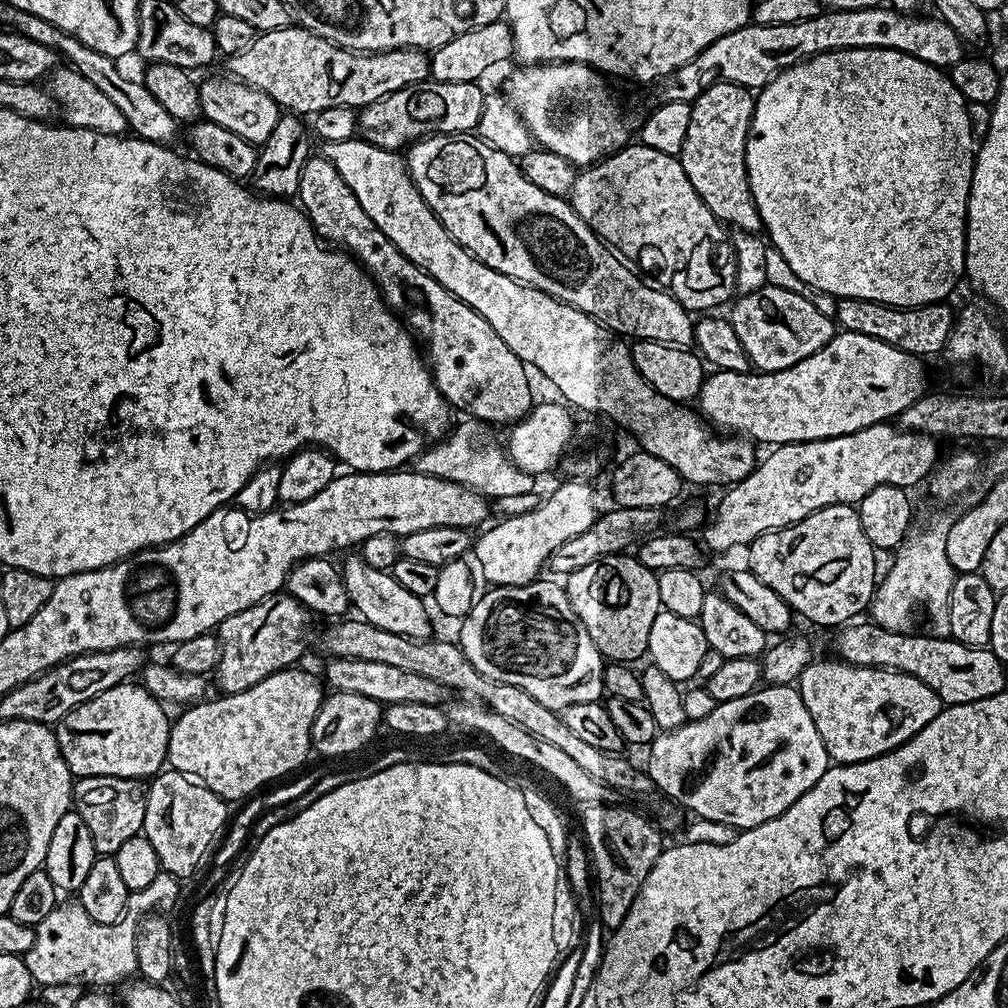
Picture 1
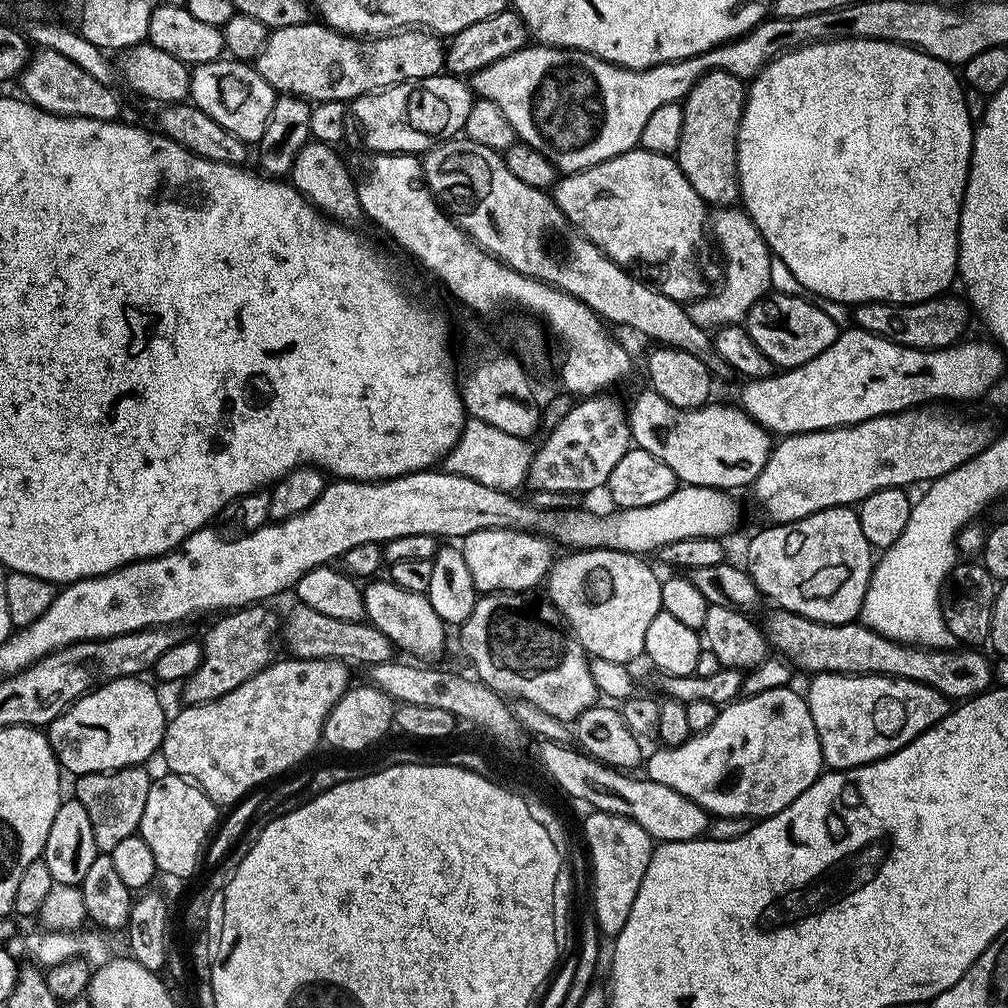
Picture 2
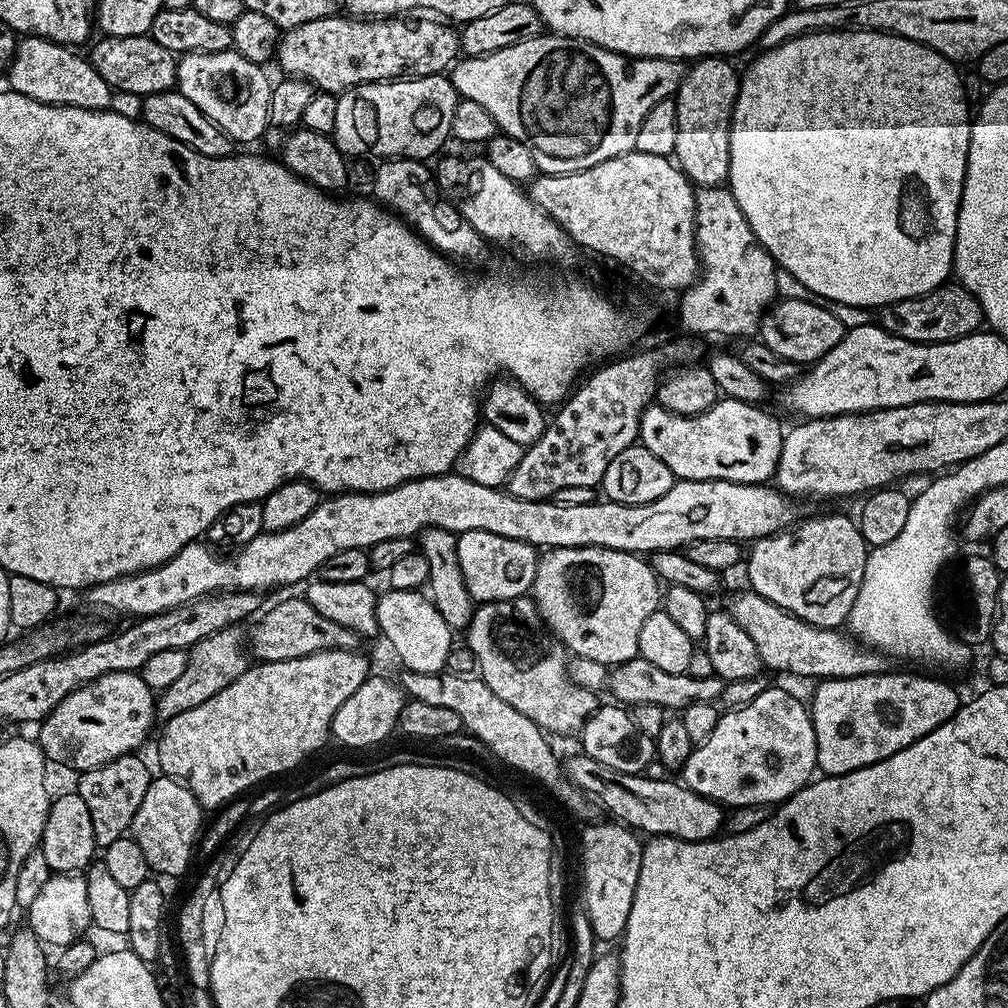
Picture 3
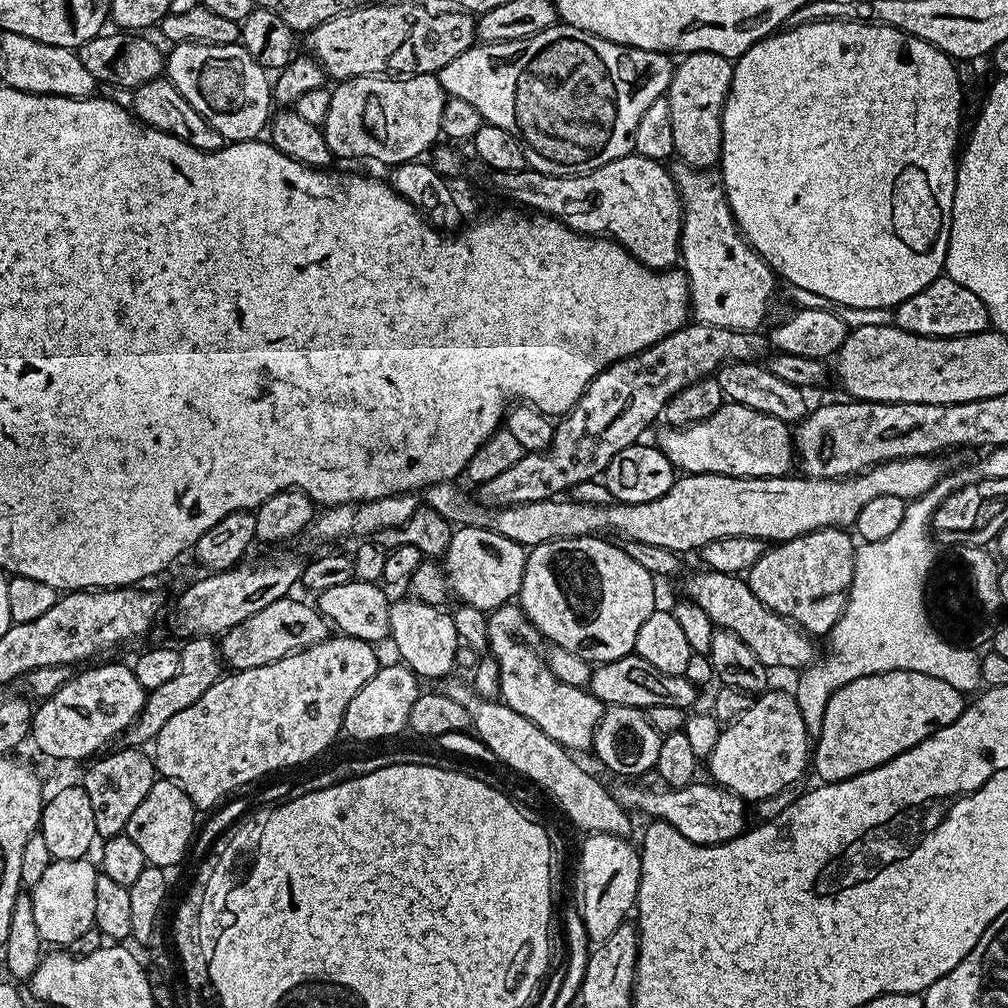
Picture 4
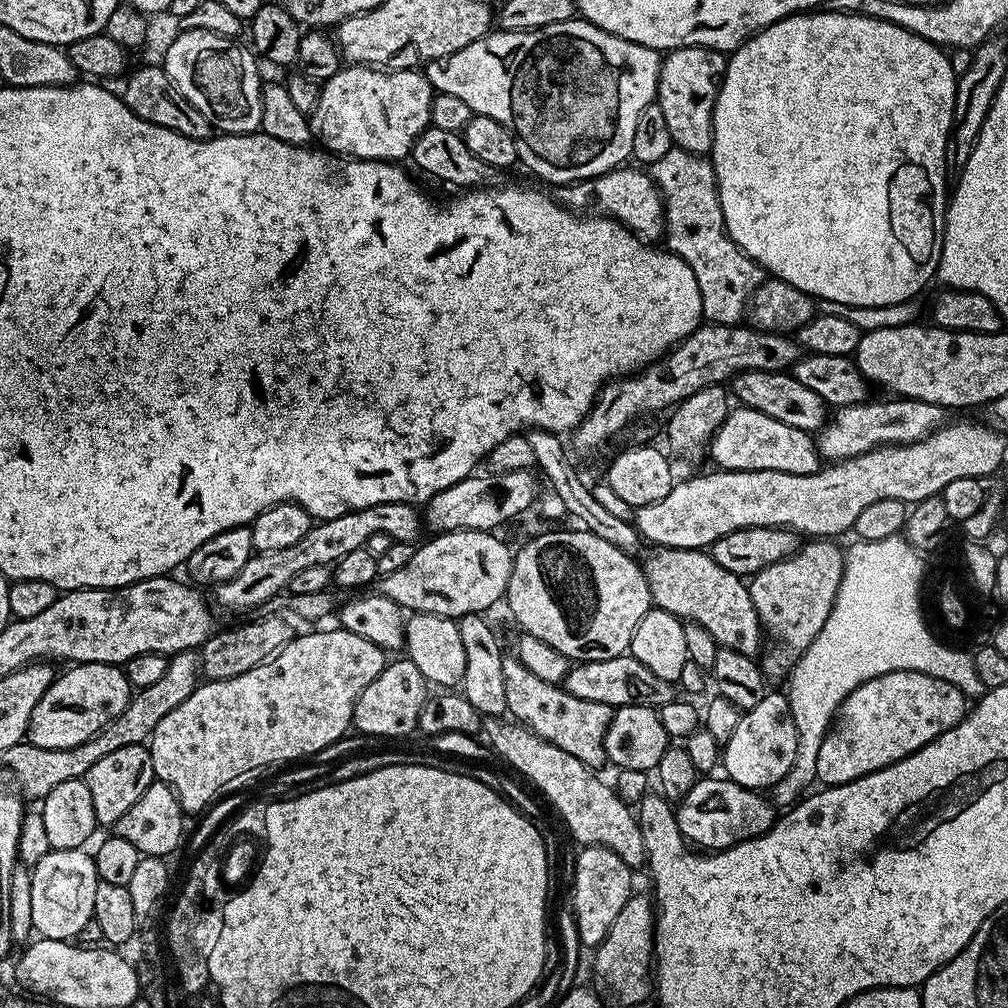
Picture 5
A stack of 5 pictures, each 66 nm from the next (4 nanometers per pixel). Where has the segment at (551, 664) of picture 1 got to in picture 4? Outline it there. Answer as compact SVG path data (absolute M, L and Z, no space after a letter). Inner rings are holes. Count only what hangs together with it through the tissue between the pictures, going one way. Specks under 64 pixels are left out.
M509 602L495 608L488 619L487 651L498 664L500 675L499 699L518 710L522 718L530 718L538 730L545 732L554 742L571 750L573 753L588 752L592 747L594 730L602 718L606 705L587 687L566 686L549 670L545 657L540 656L528 644L523 644L512 632L520 632L529 627L524 612L515 603Z

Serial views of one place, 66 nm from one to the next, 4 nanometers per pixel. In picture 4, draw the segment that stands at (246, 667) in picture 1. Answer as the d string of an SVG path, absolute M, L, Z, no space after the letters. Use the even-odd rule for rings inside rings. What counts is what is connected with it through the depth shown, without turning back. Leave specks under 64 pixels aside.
M192 638L187 641L188 645L180 648L180 661L178 662L178 674L169 678L158 690L147 693L144 697L144 705L136 720L122 734L122 740L128 746L148 746L155 741L157 734L174 718L174 714L186 710L186 706L194 706L214 682L218 682L222 675L222 661L217 641L212 638Z

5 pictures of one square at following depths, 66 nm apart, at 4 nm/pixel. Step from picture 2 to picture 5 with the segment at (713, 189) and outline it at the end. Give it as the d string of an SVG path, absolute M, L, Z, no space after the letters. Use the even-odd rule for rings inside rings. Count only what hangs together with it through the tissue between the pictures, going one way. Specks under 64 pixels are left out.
M674 48L661 59L654 103L666 117L666 126L670 126L675 147L693 152L696 156L711 153L714 138L712 115L720 83L724 80L725 63L725 53L712 48Z

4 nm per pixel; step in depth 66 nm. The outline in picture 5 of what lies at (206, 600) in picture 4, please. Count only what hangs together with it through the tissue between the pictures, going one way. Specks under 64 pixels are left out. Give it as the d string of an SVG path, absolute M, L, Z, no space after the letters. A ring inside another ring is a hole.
M390 502L313 523L301 540L294 542L294 546L286 550L257 552L246 562L246 566L242 566L242 570L238 570L238 574L234 574L234 578L215 585L215 607L220 607L224 612L248 612L251 608L258 608L267 600L274 599L280 591L283 593L294 574L309 566L334 566L346 558L346 554L365 547L367 539L377 533L388 535L394 542L415 541L415 536L420 532L420 516L416 512L419 512L417 505Z

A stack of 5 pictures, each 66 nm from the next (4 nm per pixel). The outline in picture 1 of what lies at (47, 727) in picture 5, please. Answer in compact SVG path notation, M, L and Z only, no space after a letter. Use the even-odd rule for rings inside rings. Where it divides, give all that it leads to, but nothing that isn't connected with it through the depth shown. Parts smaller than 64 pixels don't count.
M136 682L102 690L98 698L90 698L90 702L82 702L82 706L70 710L54 731L73 777L113 776L143 781L157 775L168 758L170 716L164 711L165 705Z

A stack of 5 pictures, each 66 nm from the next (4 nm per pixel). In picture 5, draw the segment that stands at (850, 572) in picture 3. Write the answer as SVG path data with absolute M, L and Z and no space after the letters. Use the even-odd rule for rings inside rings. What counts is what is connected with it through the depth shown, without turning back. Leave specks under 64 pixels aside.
M816 538L805 543L792 556L786 557L782 562L774 562L766 566L761 572L747 581L748 593L754 602L754 610L760 619L763 635L766 637L766 647L759 657L760 671L769 681L783 681L796 665L800 655L818 638L822 626L826 626L826 618L836 601L838 586L842 582L844 573L844 552L839 543L828 538Z

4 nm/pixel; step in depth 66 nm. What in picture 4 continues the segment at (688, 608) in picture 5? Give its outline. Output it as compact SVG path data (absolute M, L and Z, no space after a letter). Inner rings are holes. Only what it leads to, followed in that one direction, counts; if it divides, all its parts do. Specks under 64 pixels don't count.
M699 570L684 584L683 595L693 600L712 619L716 628L730 630L758 657L758 662L769 670L776 668L796 668L803 670L817 659L818 653L812 643L813 637L802 628L797 628L785 616L779 616L772 608L767 608L752 593L747 579L739 575L731 576L711 570Z

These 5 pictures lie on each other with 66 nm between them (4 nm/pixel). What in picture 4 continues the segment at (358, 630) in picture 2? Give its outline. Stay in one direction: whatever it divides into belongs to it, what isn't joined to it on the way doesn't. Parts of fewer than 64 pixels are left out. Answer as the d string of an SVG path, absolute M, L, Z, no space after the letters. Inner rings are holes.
M292 599L270 602L270 606L258 610L258 614L250 614L246 622L238 622L238 626L226 630L218 637L221 661L227 667L229 664L232 672L254 670L258 666L278 662L291 652L300 652L303 648L309 648L328 639L330 625L319 608L311 603L303 604L300 600Z

